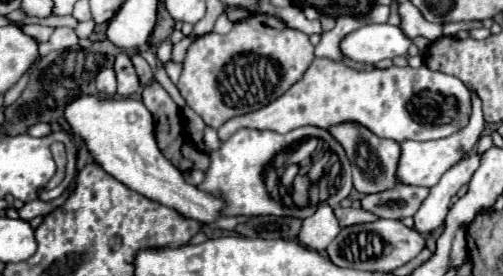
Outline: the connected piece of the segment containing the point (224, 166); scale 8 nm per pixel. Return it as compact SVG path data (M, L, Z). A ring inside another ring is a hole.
M299 127L293 129L285 135L275 133L275 131L257 131L257 129L239 129L231 139L227 139L219 151L209 153L211 157L211 165L207 169L207 179L199 185L199 189L213 193L215 197L223 199L229 207L223 211L223 215L231 217L231 215L289 215L289 217L297 217L297 219L305 219L307 215L313 213L313 209L289 209L285 205L281 205L279 201L275 201L265 185L265 167L271 163L271 159L283 151L285 147L289 147L295 141L307 139L307 137L317 137L323 139L331 151L335 151L335 155L339 157L341 163L341 179L339 179L339 189L335 195L331 195L331 207L339 205L345 197L349 197L351 189L353 189L353 181L351 181L351 163L343 151L343 147L331 137L329 131L325 129L317 129L317 127Z

